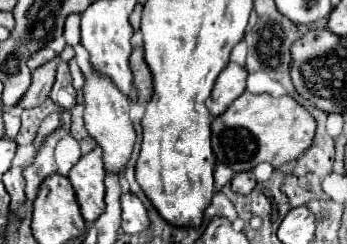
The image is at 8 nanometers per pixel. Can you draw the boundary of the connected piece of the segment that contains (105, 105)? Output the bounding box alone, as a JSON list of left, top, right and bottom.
[83,64,135,174]

